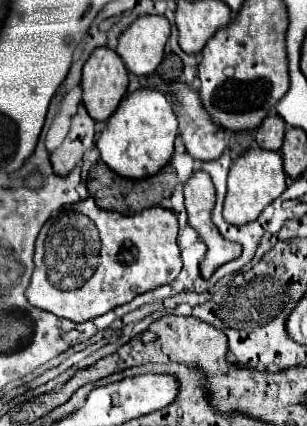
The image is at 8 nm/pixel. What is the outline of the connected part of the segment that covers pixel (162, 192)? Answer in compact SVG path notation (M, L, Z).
M98 161L90 169L86 185L88 185L88 191L90 191L90 195L94 197L94 201L96 201L96 205L100 209L118 211L122 215L132 215L132 213L144 211L148 207L160 205L162 199L172 195L172 191L178 185L178 181L176 181L176 169L172 165L166 165L160 173L156 173L152 177L146 177L146 179L126 179L126 177L120 177L114 171L110 171L102 161Z

